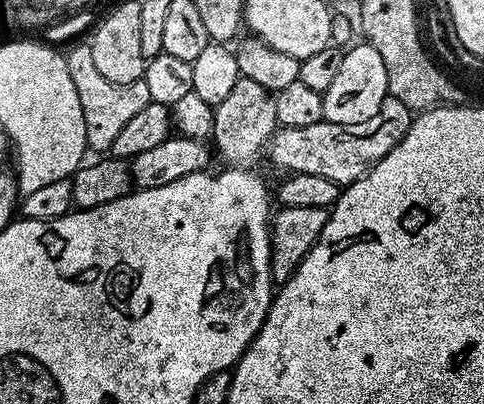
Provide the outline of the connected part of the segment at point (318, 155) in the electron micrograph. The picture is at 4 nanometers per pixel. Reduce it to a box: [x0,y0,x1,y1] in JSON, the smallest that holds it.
[268,95,412,187]

